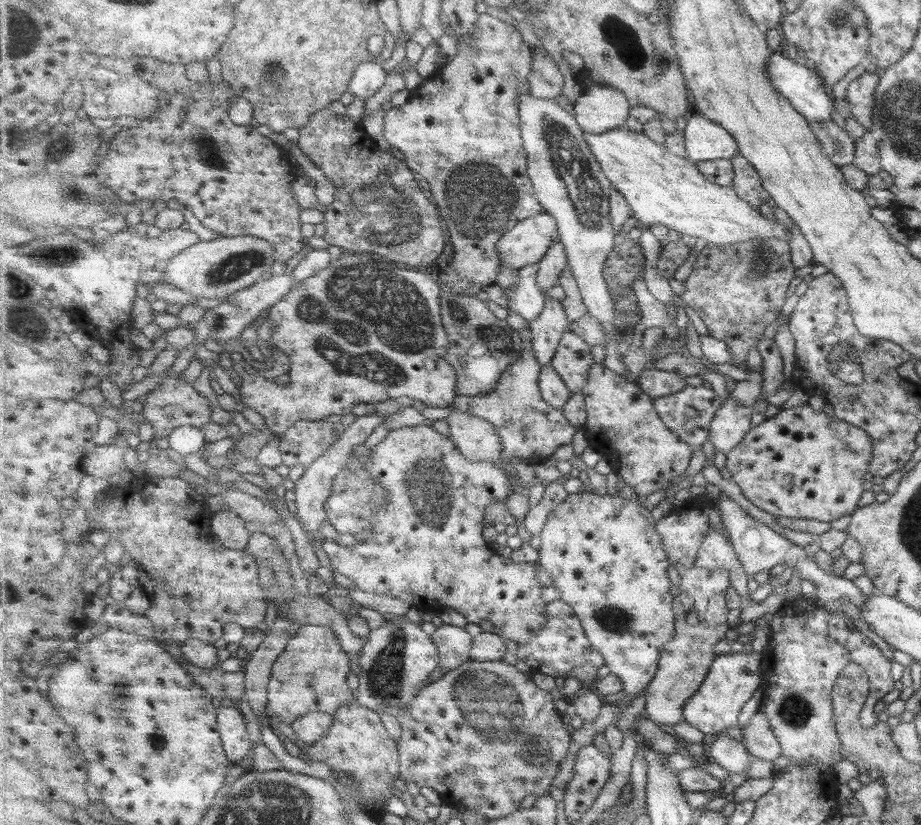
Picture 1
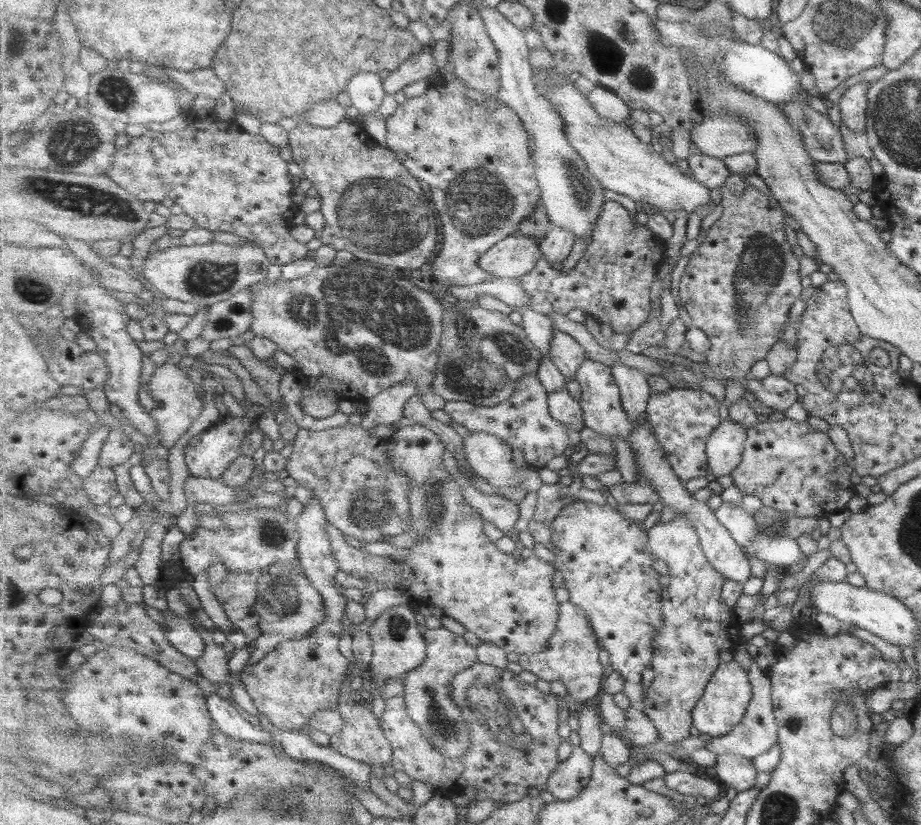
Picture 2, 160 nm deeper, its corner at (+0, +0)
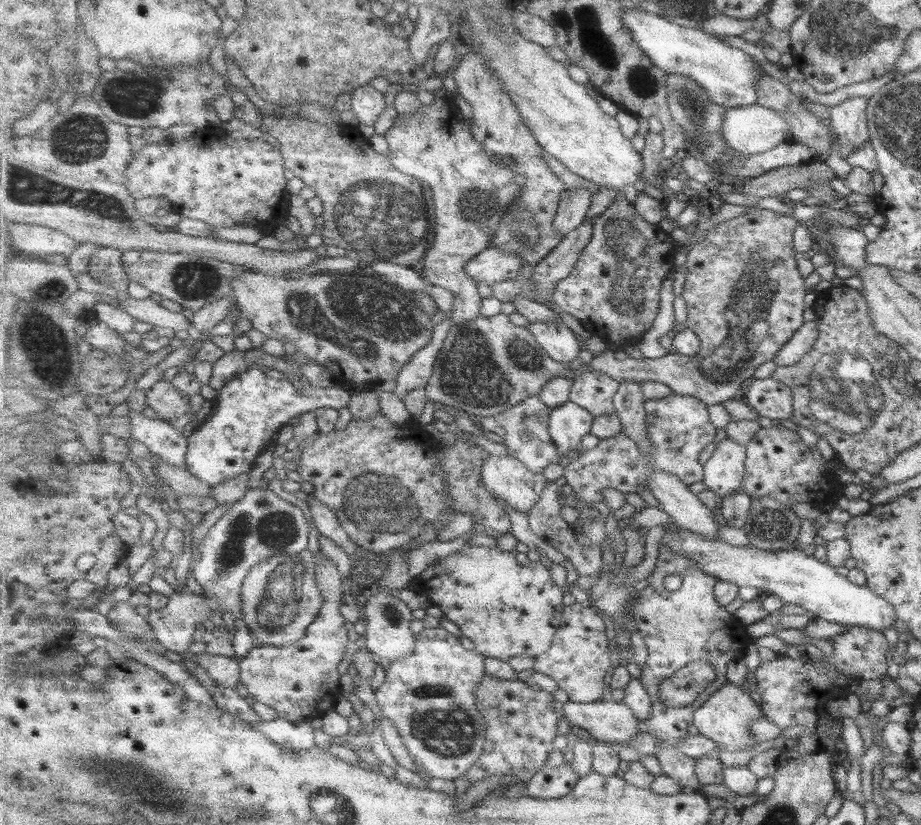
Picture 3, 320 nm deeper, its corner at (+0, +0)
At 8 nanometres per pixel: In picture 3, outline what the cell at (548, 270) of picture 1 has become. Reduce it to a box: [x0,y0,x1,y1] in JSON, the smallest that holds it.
[555,186,592,236]

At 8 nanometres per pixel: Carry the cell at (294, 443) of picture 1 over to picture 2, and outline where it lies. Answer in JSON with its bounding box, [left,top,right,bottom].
[285,423,412,543]

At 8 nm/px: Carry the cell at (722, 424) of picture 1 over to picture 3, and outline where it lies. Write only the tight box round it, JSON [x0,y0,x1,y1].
[704,438,747,498]

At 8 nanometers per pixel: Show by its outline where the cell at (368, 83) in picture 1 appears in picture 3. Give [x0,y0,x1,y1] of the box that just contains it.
[351,84,385,132]

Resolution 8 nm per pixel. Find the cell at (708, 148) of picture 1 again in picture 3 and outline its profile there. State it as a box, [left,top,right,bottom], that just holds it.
[723,103,790,155]

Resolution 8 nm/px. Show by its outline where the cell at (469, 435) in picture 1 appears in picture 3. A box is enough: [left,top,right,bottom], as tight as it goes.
[484,453,547,514]

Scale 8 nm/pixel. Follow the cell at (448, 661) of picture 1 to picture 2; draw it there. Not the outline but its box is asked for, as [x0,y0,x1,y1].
[402,626,478,761]

